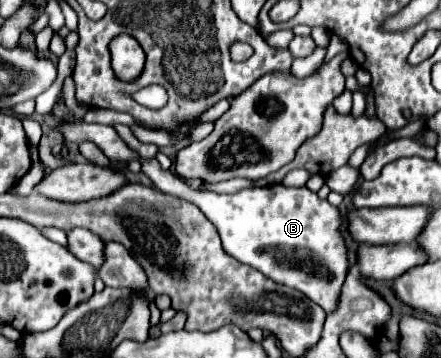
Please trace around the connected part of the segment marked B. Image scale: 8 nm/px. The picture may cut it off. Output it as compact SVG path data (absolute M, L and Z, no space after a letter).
M58 124L54 128L70 142L90 140L94 142L110 162L122 164L130 160L138 160L142 164L142 172L154 182L160 192L182 196L184 200L194 202L206 218L218 228L222 238L224 252L236 258L240 264L246 264L276 284L284 284L306 294L312 302L320 304L328 314L338 308L342 284L350 270L348 248L342 234L344 218L336 206L328 200L320 200L318 194L310 192L306 186L288 188L284 184L274 184L266 188L244 188L234 194L216 194L216 192L200 192L190 188L184 180L174 176L170 170L162 170L158 160L144 160L138 152L130 150L118 132L112 126L100 124Z

